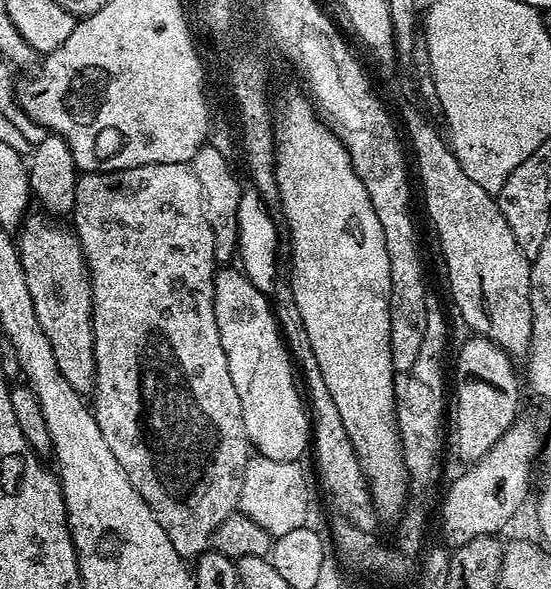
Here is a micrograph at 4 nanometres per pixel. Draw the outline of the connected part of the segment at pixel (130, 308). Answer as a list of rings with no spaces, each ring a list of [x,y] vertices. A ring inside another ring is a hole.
[[[184,162],[85,172],[77,179],[71,220],[77,243],[85,253],[85,267],[89,269],[89,283],[93,289],[95,380],[91,391],[91,409],[99,424],[99,432],[103,432],[103,440],[107,440],[115,460],[123,464],[123,472],[127,472],[127,480],[131,480],[135,492],[143,496],[155,520],[159,520],[159,528],[163,528],[171,544],[175,544],[175,552],[179,552],[183,559],[195,560],[203,551],[210,549],[213,533],[219,528],[219,524],[238,509],[243,472],[251,457],[247,428],[243,428],[243,408],[239,408],[239,396],[235,393],[235,384],[231,384],[231,372],[227,368],[227,352],[223,352],[223,340],[219,340],[219,324],[215,324],[215,240],[211,236],[211,224],[207,224],[199,180],[195,180],[192,165]]]

